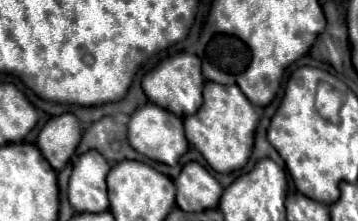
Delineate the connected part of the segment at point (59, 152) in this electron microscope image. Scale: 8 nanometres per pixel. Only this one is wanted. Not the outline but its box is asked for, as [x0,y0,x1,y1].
[37,114,81,170]

